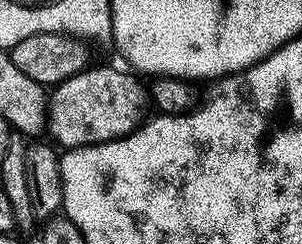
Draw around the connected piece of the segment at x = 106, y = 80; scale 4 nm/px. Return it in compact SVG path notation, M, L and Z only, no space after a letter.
M95 66L70 76L55 87L47 99L46 134L53 138L49 139L57 147L93 146L99 142L125 138L131 130L141 125L145 117L145 83L127 69L124 71L115 70L112 66Z

